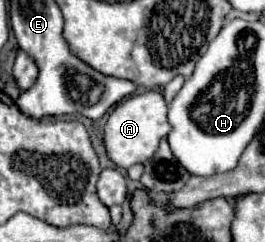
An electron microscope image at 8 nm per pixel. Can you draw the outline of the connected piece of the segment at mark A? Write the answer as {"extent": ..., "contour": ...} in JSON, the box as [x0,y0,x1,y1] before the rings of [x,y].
{"extent":[103,92,171,168],"contour":[[[143,92],[133,94],[125,98],[123,102],[113,108],[113,112],[107,118],[107,124],[103,128],[103,144],[107,150],[107,156],[115,162],[119,168],[129,168],[133,164],[145,162],[155,154],[159,140],[169,134],[171,126],[167,122],[167,102],[161,92]]]}

